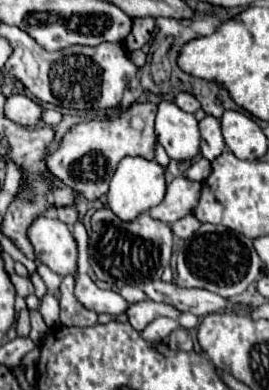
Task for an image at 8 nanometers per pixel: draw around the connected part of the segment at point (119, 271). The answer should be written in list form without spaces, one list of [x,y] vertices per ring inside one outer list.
[[[109,208],[97,210],[91,218],[89,262],[99,280],[111,282],[119,290],[123,286],[141,286],[159,280],[165,266],[169,266],[173,252],[173,232],[167,224],[143,212],[135,222],[121,222]]]

